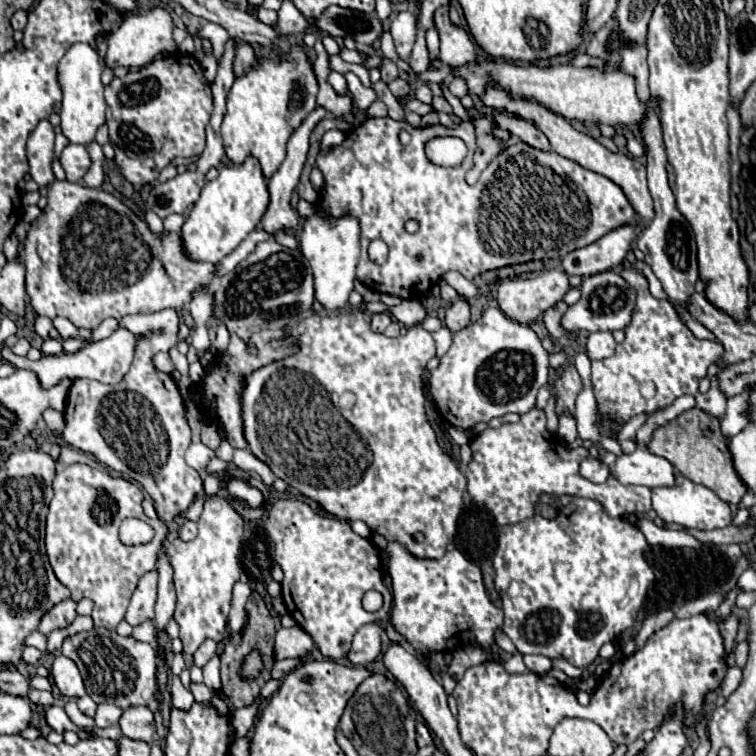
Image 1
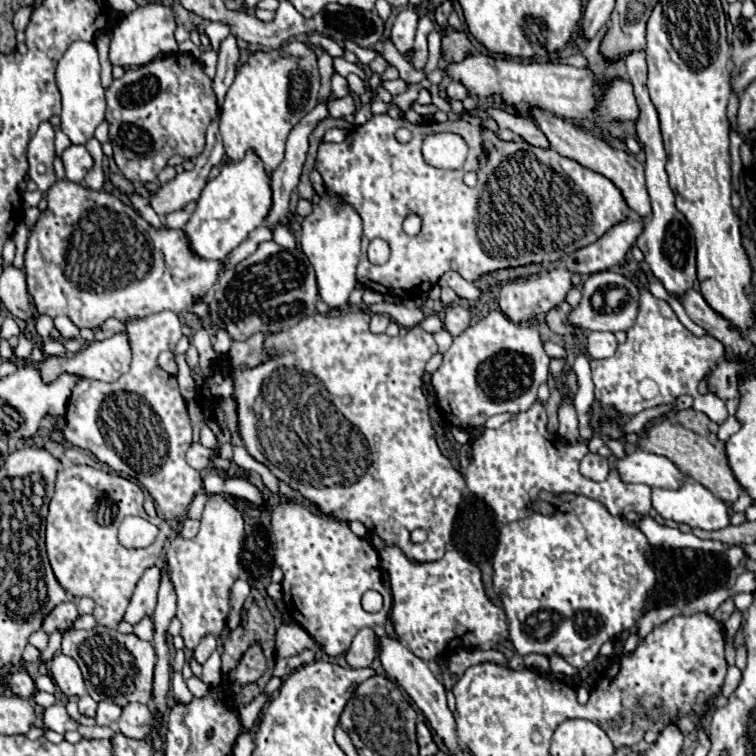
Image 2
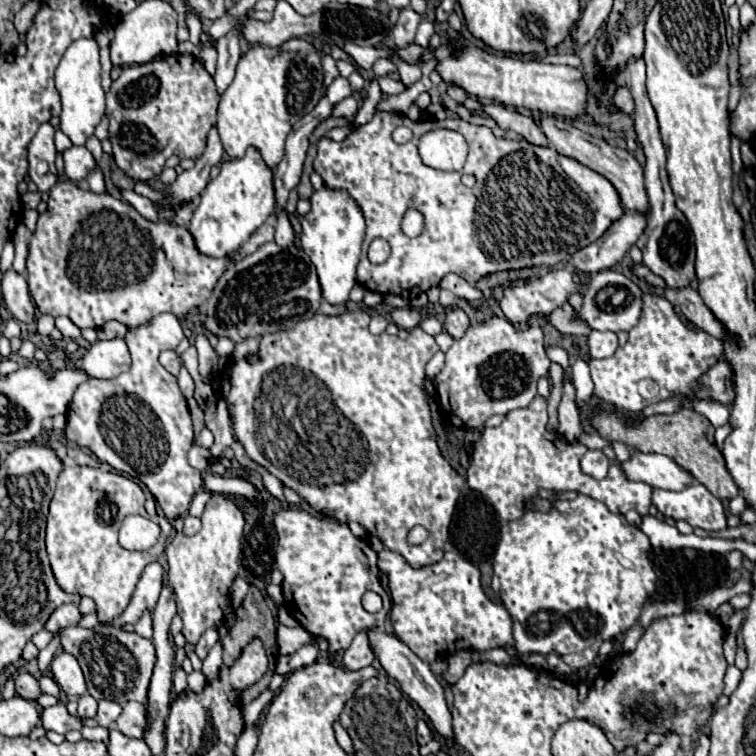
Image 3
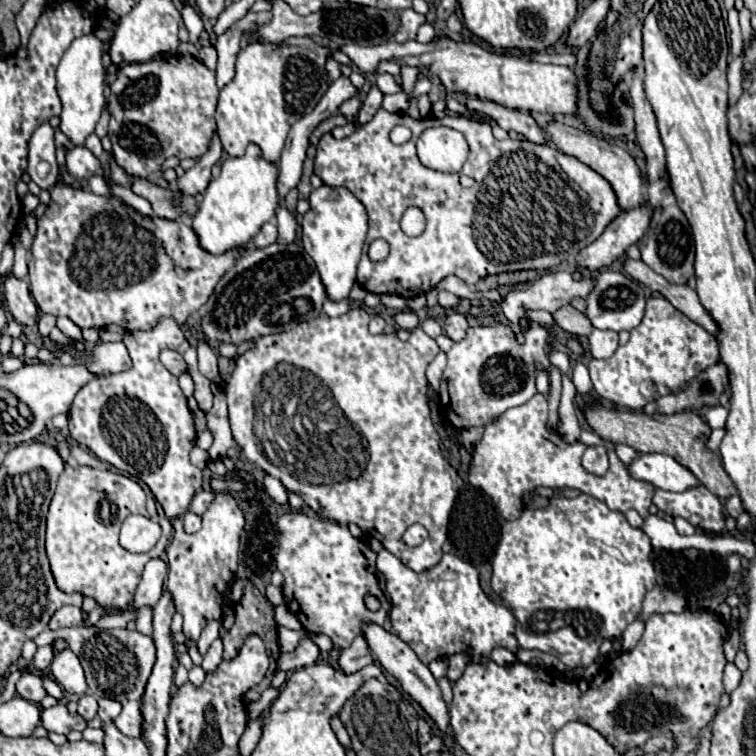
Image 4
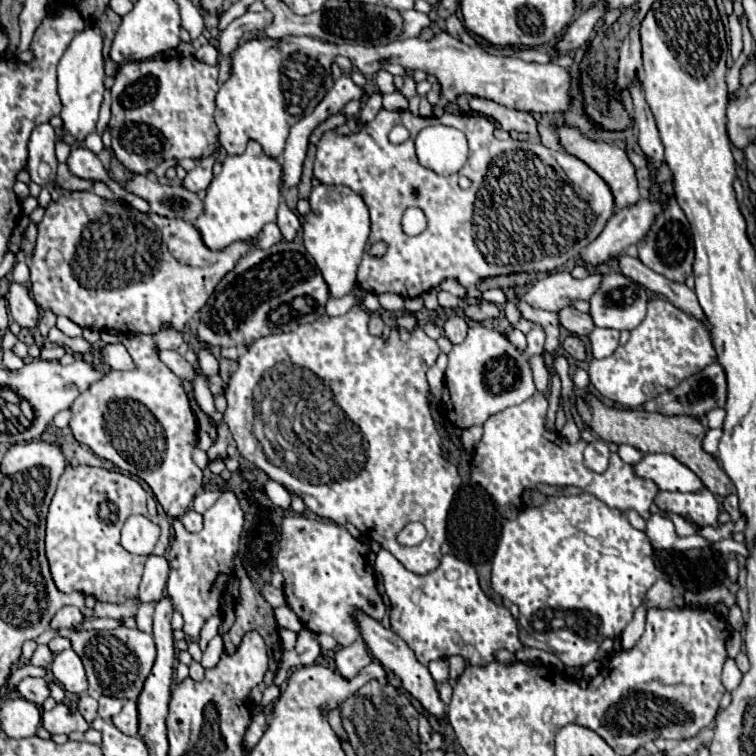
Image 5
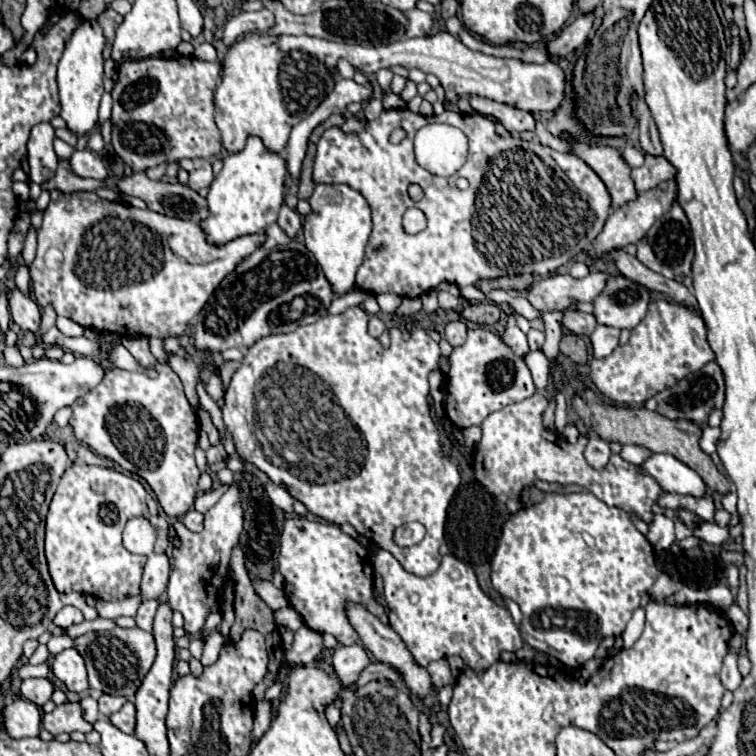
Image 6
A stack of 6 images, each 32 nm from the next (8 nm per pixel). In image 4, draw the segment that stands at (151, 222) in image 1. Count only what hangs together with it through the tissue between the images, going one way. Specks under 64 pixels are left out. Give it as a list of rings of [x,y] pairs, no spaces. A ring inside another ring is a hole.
[[[112,181],[110,182],[110,188],[114,197],[121,198],[122,202],[134,208],[143,216],[154,216],[150,202],[143,197],[137,196],[131,189],[117,185]]]

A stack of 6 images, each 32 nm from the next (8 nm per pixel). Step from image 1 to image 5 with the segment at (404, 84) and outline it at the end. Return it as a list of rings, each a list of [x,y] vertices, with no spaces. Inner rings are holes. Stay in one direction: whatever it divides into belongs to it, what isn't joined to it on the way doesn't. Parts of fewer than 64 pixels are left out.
[[[380,70],[380,72],[376,74],[376,84],[378,84],[378,88],[380,88],[382,94],[396,92],[396,86],[394,86],[394,80],[392,80],[392,74],[390,74],[390,72]]]

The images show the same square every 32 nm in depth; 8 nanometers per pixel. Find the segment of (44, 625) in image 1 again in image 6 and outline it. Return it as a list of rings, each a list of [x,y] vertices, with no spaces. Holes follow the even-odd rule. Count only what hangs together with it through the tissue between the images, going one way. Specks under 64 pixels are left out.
[[[64,606],[56,618],[54,618],[54,626],[60,626],[60,628],[70,628],[72,624],[80,624],[84,620],[82,612],[74,606]]]

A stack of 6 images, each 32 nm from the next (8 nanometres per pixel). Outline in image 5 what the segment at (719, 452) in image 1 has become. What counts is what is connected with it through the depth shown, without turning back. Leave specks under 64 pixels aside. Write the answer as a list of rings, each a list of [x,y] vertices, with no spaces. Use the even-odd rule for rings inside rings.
[[[588,394],[586,400],[578,400],[576,408],[582,414],[584,422],[592,428],[592,432],[598,434],[604,442],[630,444],[642,452],[670,454],[678,462],[688,466],[712,494],[726,498],[736,492],[732,480],[726,476],[726,472],[722,470],[718,460],[702,448],[702,440],[704,440],[708,428],[698,418],[694,418],[694,416],[664,416],[664,414],[656,414],[656,412],[650,414],[650,412],[644,412],[642,408],[638,408],[638,410],[608,408],[592,394]]]

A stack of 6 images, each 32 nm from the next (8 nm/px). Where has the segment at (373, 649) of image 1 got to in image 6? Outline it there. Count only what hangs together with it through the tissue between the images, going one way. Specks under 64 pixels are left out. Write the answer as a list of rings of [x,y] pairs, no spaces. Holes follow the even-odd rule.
[[[356,642],[352,646],[336,648],[332,656],[332,664],[334,664],[336,676],[340,676],[344,684],[354,684],[356,676],[360,676],[360,672],[370,664],[370,658],[362,642]]]

